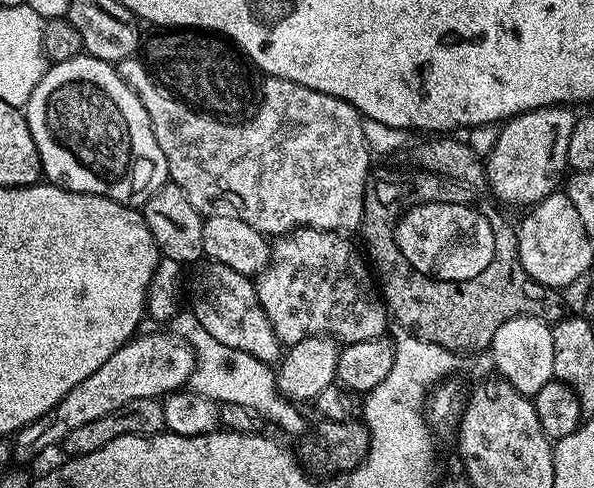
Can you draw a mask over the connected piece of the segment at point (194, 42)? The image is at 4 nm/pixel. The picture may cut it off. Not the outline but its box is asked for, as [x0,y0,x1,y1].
[141,29,261,121]

